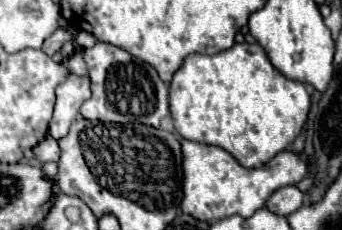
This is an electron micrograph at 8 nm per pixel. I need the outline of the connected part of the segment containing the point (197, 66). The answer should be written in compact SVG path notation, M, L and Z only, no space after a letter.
M240 43L218 55L188 55L170 85L170 113L180 137L226 149L242 167L262 167L280 151L286 151L300 135L310 111L310 95L304 83L284 77L258 43Z

